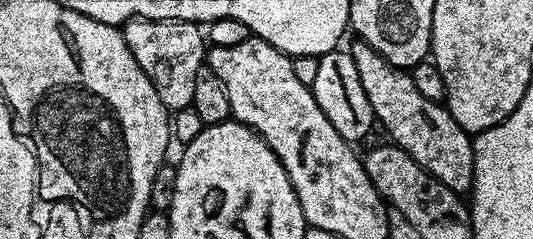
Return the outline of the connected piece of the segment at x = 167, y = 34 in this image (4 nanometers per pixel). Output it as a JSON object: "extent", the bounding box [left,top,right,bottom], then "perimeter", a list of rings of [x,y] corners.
{"extent":[122,16,206,113],"perimeter":[[[138,16],[126,21],[122,31],[130,54],[134,54],[138,66],[142,66],[154,90],[158,90],[158,98],[162,98],[169,113],[192,107],[194,78],[206,64],[206,36],[201,25],[188,20],[147,20]]]}

